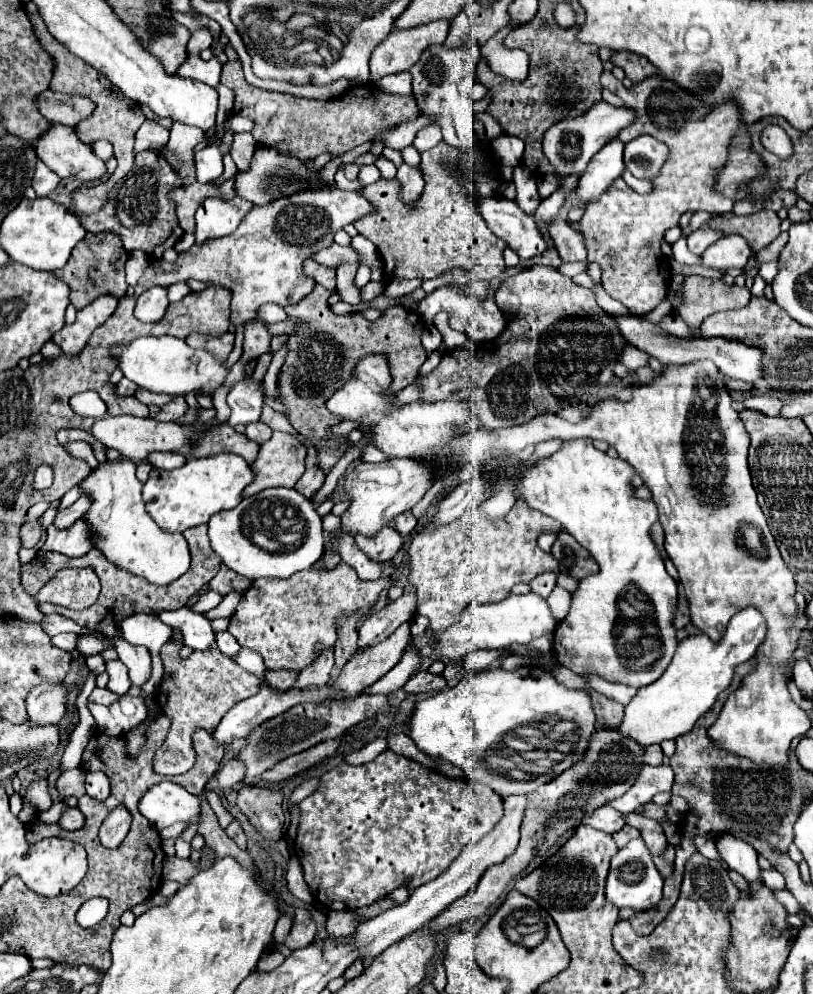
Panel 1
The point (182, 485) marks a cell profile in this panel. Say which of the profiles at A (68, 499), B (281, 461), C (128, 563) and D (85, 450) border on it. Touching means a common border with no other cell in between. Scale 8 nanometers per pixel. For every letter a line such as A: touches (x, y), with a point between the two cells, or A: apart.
A: apart
B: touches (250, 482)
C: touches (151, 515)
D: apart

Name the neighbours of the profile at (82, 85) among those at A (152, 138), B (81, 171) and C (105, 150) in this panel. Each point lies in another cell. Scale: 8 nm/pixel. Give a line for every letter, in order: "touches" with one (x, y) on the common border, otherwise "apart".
A: touches (134, 136)
B: touches (79, 138)
C: touches (105, 140)

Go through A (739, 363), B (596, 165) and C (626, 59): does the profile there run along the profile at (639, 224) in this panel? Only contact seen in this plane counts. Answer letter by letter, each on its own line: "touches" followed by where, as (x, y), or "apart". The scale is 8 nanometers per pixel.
A: touches (634, 314)
B: touches (605, 191)
C: touches (645, 78)

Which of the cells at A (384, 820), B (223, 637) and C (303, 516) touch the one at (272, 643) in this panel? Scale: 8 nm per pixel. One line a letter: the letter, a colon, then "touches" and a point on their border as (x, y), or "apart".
A: apart
B: touches (234, 637)
C: touches (284, 578)

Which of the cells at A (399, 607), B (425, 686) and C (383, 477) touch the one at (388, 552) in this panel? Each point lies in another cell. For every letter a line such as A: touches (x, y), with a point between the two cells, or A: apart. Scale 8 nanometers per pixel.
A: apart
B: apart
C: touches (374, 534)

